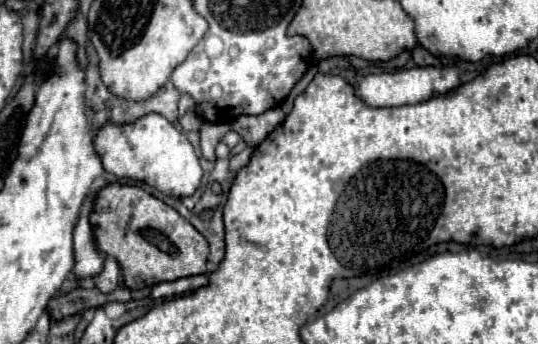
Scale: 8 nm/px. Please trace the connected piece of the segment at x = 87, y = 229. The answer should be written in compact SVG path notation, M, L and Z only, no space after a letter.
M89 196L81 208L81 218L75 226L75 268L73 274L77 278L91 278L101 272L103 256L97 252L93 242L93 226L89 222L89 212L93 210L93 198Z

